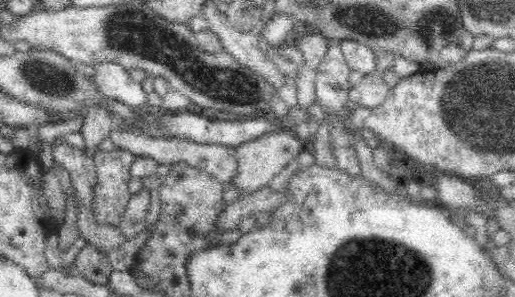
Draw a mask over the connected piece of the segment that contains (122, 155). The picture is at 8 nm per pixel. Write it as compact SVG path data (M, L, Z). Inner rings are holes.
M113 148L94 159L97 170L96 210L94 218L101 225L118 227L124 217L132 194L127 188L130 169L136 157L127 151Z

